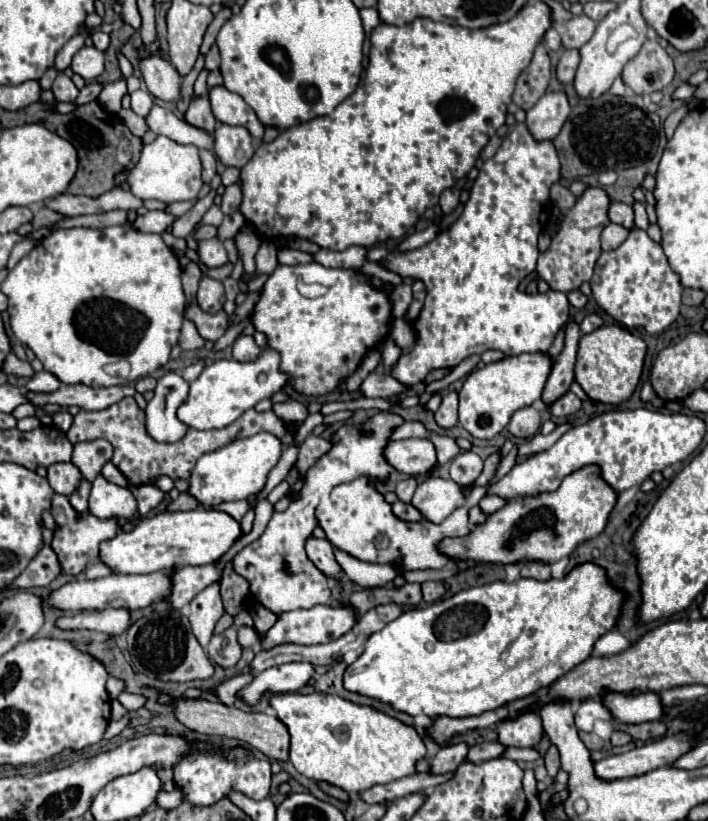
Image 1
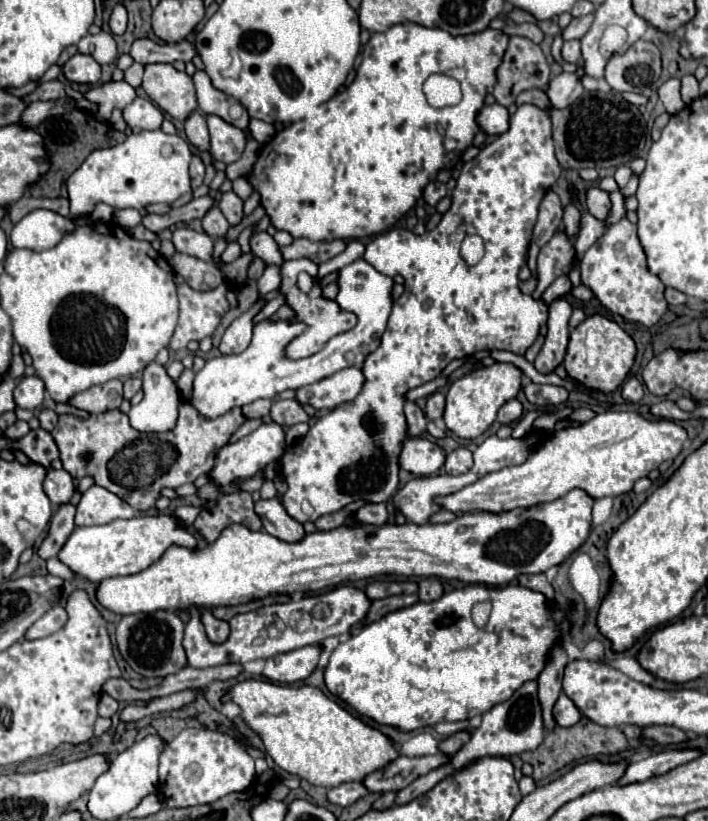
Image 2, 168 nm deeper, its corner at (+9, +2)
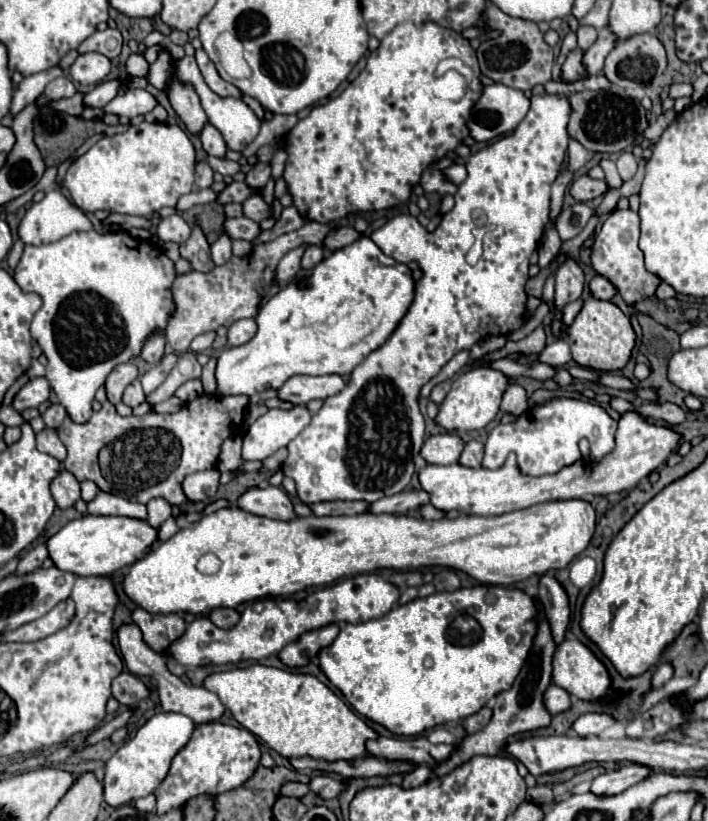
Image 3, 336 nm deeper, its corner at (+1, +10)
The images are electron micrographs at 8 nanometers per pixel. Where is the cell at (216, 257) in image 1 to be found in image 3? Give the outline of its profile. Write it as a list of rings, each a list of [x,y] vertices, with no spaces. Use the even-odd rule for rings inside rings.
[[[176,213],[166,217],[166,219],[162,219],[156,231],[158,231],[158,237],[162,241],[182,243],[182,241],[186,241],[186,237],[190,237],[190,225]]]

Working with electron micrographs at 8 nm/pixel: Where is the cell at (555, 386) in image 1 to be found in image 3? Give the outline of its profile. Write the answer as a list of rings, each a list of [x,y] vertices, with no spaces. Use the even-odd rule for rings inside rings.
[[[566,257],[566,261],[556,269],[556,311],[554,311],[554,323],[552,323],[552,331],[554,335],[560,335],[560,329],[564,327],[560,323],[560,309],[582,297],[584,291],[584,271],[578,265],[576,259]]]

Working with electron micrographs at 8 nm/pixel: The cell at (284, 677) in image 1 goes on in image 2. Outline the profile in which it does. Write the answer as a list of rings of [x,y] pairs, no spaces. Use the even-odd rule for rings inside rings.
[[[308,645],[308,647],[302,647],[302,649],[294,649],[294,651],[288,651],[288,653],[274,655],[270,659],[266,659],[262,675],[268,681],[284,683],[284,685],[304,681],[316,669],[320,653],[322,653],[322,649],[318,645]]]

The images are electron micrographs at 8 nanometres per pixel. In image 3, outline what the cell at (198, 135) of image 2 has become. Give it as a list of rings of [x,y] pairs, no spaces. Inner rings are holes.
[[[206,123],[202,133],[200,133],[200,139],[202,139],[202,145],[204,145],[208,155],[214,155],[214,157],[220,157],[220,159],[226,157],[228,147],[226,147],[226,141],[224,141],[224,137],[220,135],[220,131],[216,127]]]

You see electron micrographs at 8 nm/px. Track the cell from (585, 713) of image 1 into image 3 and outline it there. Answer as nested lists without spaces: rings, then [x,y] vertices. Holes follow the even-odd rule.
[[[550,683],[550,687],[544,693],[544,707],[548,709],[550,715],[554,713],[562,713],[562,709],[566,709],[566,705],[570,705],[570,695],[560,689],[558,685]]]

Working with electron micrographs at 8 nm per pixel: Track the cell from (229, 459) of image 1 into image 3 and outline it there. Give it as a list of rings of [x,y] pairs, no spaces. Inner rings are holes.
[[[304,405],[292,409],[268,409],[266,415],[258,417],[248,433],[244,435],[242,459],[266,459],[280,447],[286,447],[308,423],[312,415]]]

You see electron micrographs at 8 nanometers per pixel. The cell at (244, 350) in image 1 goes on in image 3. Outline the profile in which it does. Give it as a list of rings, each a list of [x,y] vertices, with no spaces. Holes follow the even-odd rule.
[[[242,319],[236,321],[234,325],[228,327],[228,345],[236,347],[236,345],[244,345],[246,341],[250,341],[256,333],[256,321],[254,319]]]

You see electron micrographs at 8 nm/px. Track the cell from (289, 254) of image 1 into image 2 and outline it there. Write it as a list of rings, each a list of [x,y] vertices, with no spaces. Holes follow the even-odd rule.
[[[254,233],[250,239],[250,247],[254,255],[260,257],[266,265],[282,265],[282,251],[268,233]]]

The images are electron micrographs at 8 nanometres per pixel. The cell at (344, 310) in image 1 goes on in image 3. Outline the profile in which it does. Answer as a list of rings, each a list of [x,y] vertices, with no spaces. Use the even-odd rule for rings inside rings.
[[[310,245],[310,247],[304,251],[304,257],[302,257],[302,267],[304,267],[304,269],[310,269],[310,265],[316,265],[322,257],[324,257],[322,247],[318,247],[318,245]]]

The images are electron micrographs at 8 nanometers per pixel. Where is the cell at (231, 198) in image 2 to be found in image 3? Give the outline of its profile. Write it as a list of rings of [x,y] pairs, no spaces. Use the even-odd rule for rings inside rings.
[[[262,195],[248,197],[242,205],[244,205],[244,215],[246,215],[248,219],[256,221],[256,223],[272,217],[272,209],[270,209],[270,205],[262,199]]]

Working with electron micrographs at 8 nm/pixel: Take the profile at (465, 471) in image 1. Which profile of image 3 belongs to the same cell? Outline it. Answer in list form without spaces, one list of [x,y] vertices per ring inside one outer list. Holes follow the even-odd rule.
[[[468,441],[458,463],[466,465],[466,467],[480,467],[482,457],[484,457],[484,445],[480,441]]]

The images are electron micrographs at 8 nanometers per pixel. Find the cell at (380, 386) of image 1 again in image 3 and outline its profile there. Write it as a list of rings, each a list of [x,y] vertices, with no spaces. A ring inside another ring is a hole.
[[[294,375],[278,389],[278,399],[288,401],[292,405],[306,405],[312,399],[326,399],[340,393],[344,385],[346,383],[342,377]]]

